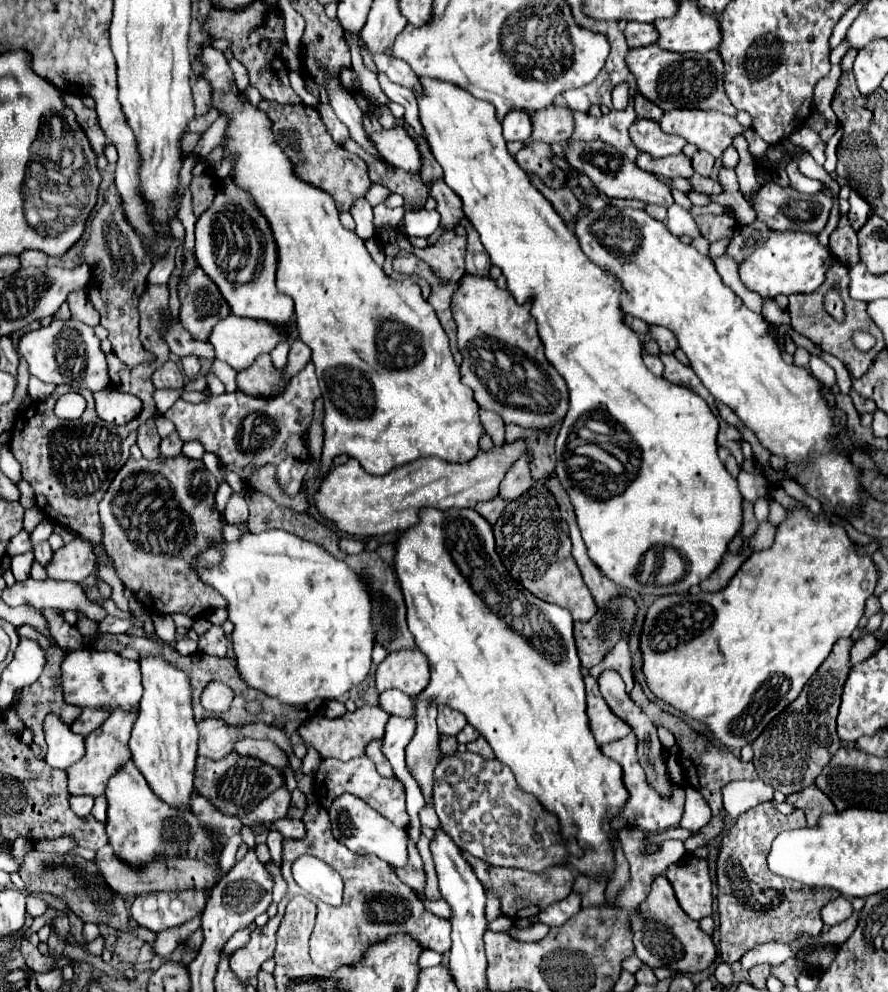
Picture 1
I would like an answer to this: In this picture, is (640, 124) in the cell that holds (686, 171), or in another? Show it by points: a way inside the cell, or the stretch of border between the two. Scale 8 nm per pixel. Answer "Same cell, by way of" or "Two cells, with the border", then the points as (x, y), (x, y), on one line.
Two cells, with the border (640, 152), (649, 153), (649, 155), (654, 158), (663, 158), (671, 155), (678, 155), (682, 152)

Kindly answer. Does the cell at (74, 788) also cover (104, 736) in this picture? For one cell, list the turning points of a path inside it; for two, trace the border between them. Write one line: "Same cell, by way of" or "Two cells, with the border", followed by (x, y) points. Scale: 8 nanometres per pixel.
Same cell, by way of (99, 760)

